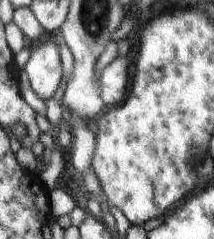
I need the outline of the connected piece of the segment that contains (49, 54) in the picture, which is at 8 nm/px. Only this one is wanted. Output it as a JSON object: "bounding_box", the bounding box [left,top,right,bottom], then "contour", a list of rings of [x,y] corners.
{"bounding_box":[24,34,63,102],"contour":[[[46,34],[30,47],[30,55],[24,67],[25,79],[42,102],[53,99],[61,83],[63,67],[59,57],[60,40],[56,34]]]}

